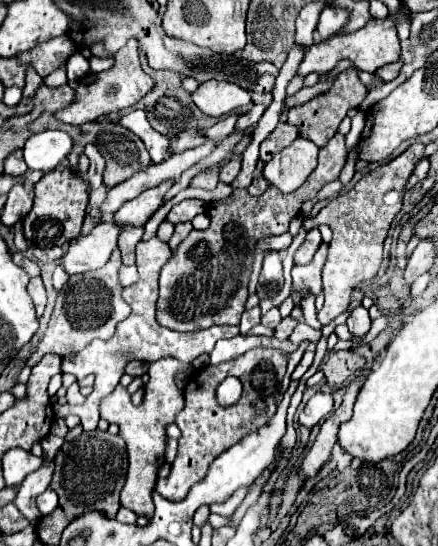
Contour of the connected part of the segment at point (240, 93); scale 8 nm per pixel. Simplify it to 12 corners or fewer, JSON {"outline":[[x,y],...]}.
{"outline":[[209,80],[193,92],[205,116],[247,106],[251,94],[233,82]]}

